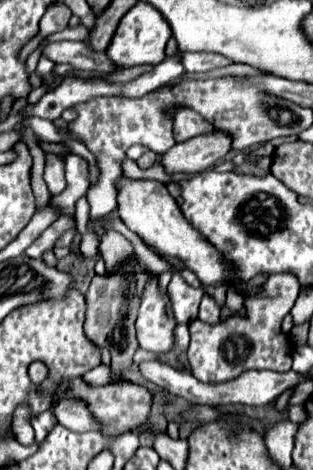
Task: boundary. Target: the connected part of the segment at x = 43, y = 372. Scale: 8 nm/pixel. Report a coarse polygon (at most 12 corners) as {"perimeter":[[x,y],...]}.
{"perimeter":[[35,362],[29,366],[33,384],[41,384],[47,378],[47,368]]}

